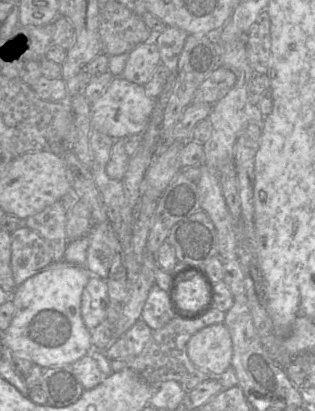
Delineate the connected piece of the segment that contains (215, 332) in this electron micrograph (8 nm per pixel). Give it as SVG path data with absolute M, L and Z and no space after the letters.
M224 323L206 326L191 336L187 356L201 371L219 376L231 366L232 339Z

